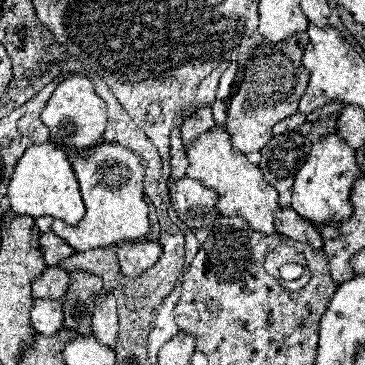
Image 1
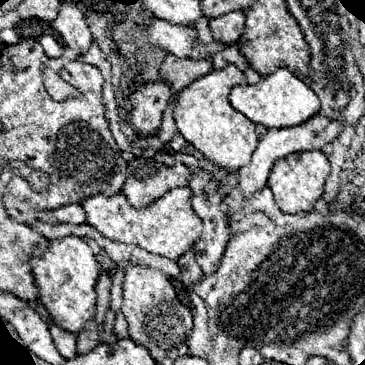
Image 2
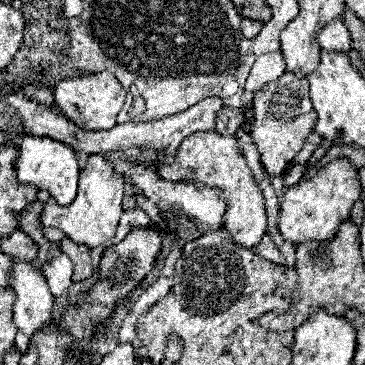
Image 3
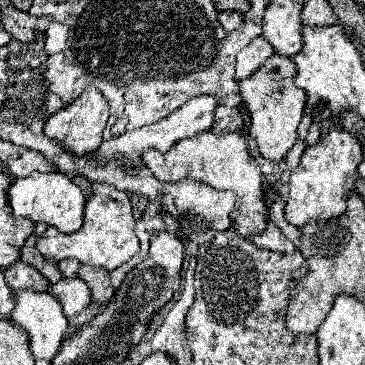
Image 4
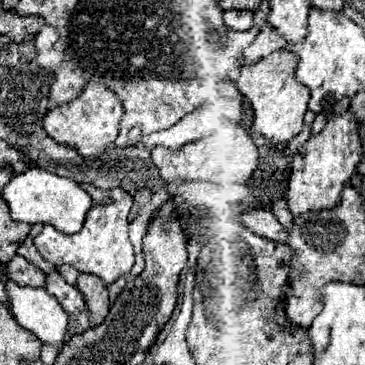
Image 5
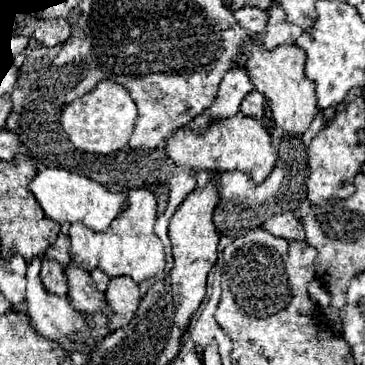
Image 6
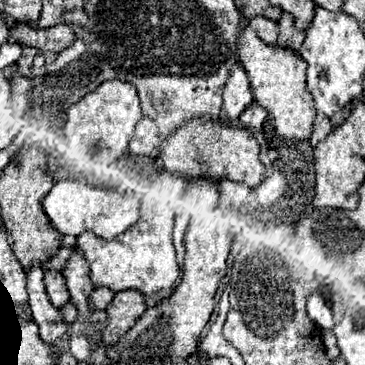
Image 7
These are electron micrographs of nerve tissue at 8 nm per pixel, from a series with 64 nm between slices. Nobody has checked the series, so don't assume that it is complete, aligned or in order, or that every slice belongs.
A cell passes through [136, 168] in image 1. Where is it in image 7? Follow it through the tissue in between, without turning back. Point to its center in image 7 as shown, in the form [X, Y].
[143, 259]

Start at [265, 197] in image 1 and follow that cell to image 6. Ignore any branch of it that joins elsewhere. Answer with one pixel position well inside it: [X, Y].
[245, 142]

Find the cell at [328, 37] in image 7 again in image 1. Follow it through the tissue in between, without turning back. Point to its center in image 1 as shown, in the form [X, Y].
[337, 73]

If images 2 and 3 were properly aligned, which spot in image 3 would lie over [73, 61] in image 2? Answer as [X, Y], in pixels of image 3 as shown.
[143, 348]

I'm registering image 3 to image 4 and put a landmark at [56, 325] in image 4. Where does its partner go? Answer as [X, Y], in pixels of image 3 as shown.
[39, 294]

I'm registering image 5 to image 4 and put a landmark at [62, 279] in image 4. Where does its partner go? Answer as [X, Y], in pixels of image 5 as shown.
[63, 281]

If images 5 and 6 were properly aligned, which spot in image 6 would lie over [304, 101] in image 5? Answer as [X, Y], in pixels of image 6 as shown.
[316, 99]

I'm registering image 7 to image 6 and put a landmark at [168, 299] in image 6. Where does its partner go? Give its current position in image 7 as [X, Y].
[174, 311]

